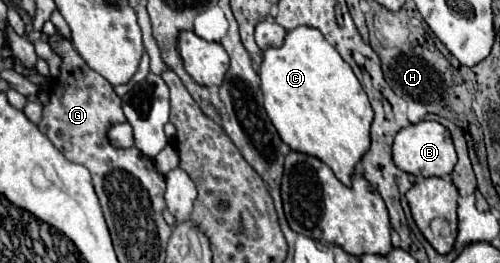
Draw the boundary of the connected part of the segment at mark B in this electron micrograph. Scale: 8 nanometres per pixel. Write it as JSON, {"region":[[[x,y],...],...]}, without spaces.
{"region":[[[423,120],[401,128],[393,142],[393,162],[397,168],[413,174],[413,176],[447,176],[453,172],[457,164],[457,152],[451,140],[449,130],[433,120]]]}

